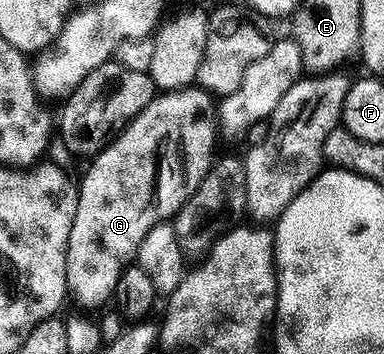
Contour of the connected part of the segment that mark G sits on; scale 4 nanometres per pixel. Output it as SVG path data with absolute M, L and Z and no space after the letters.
M202 88L156 93L153 101L90 159L91 167L77 182L76 215L65 252L67 293L75 297L77 305L87 310L106 307L121 272L136 261L149 228L171 222L197 192L197 184L211 171L216 153L216 114L212 95Z

